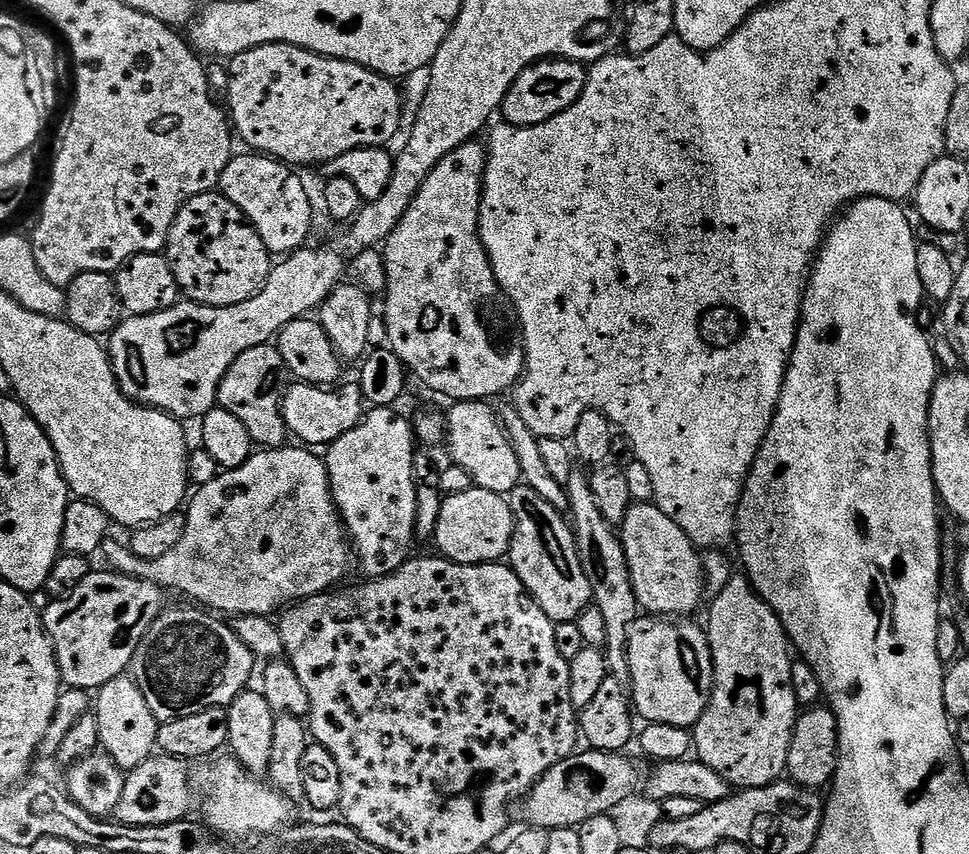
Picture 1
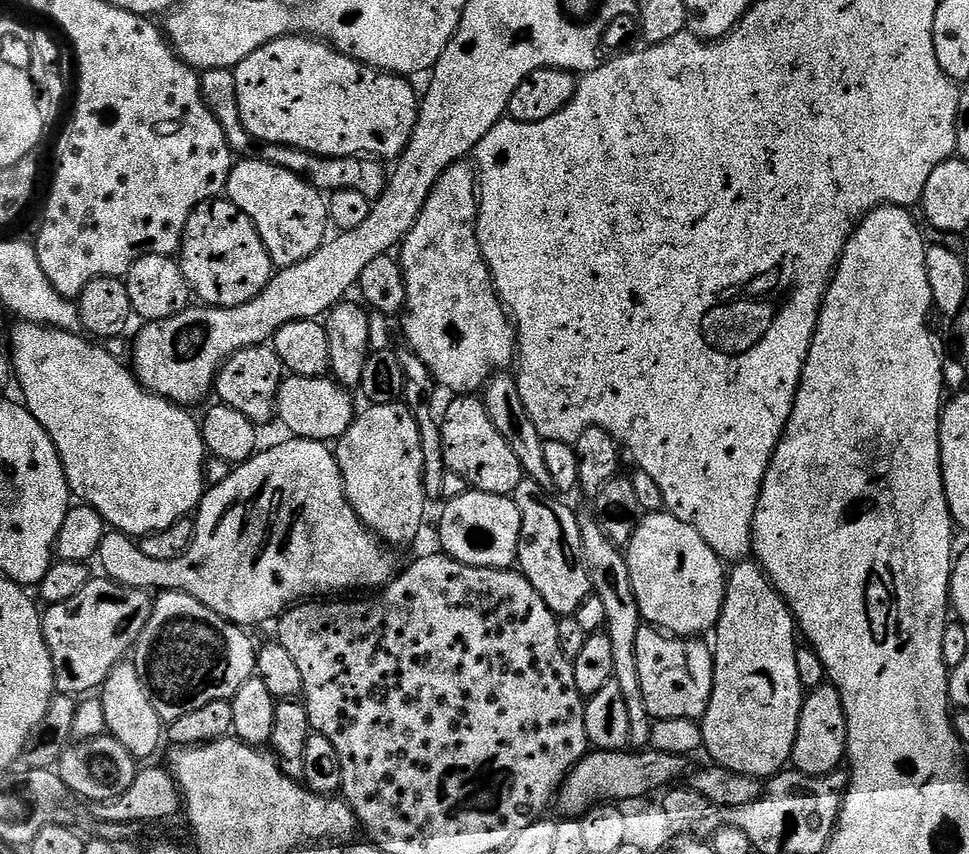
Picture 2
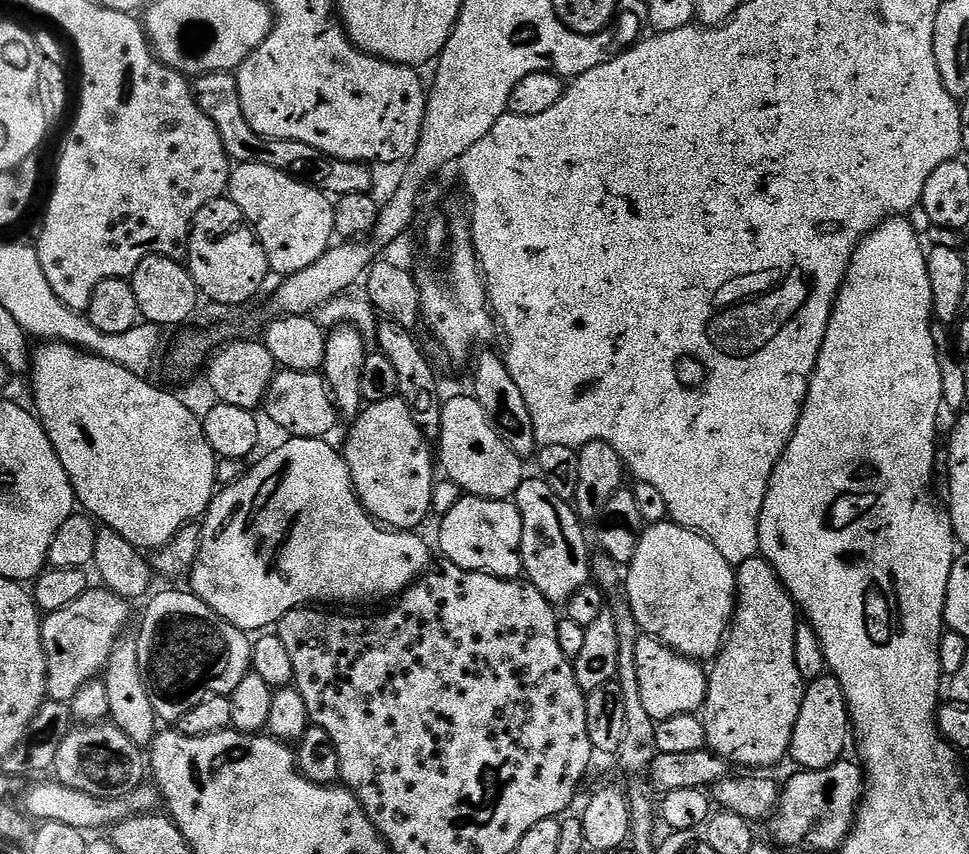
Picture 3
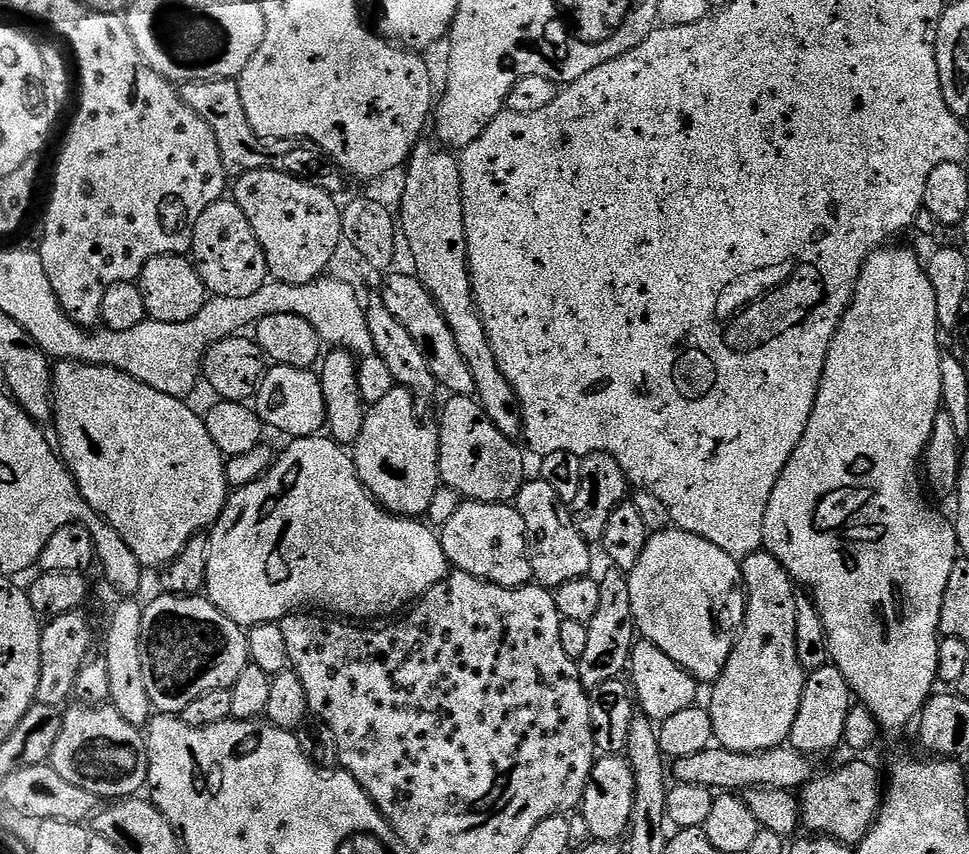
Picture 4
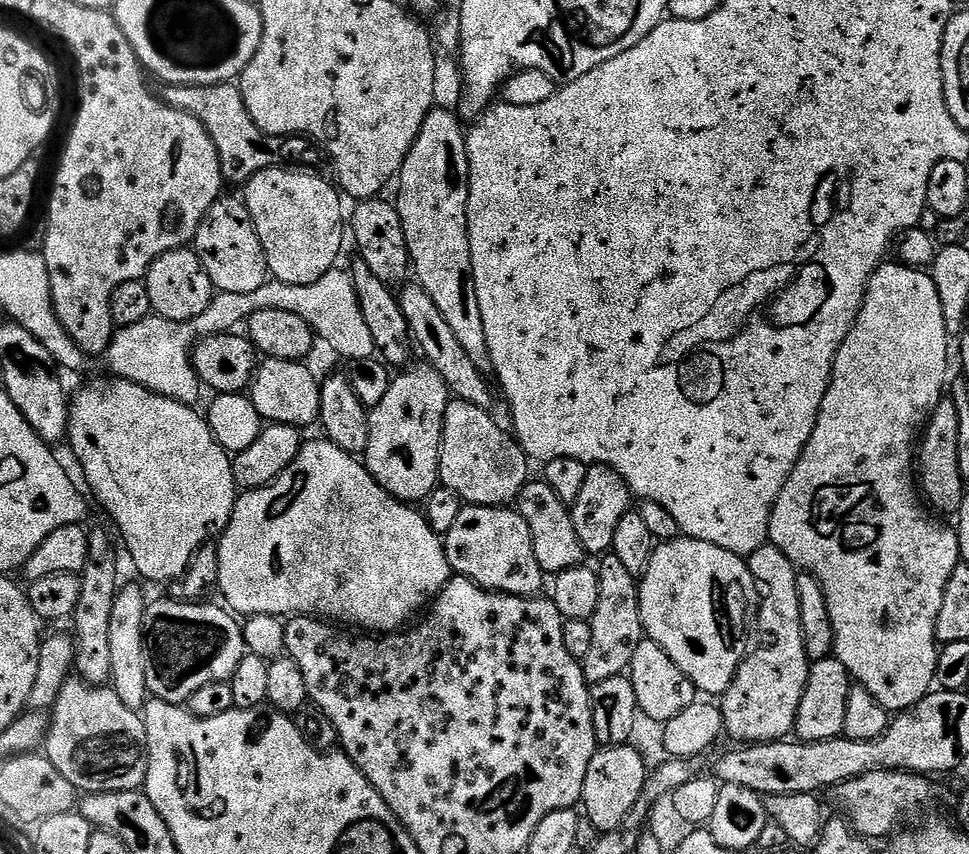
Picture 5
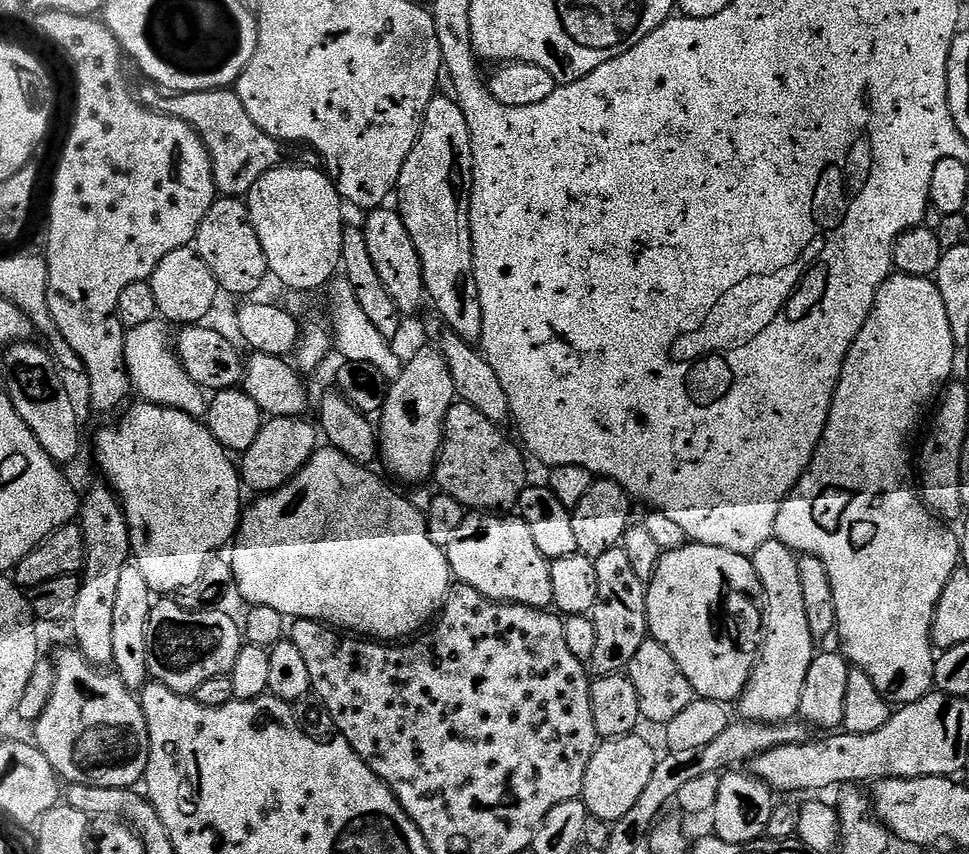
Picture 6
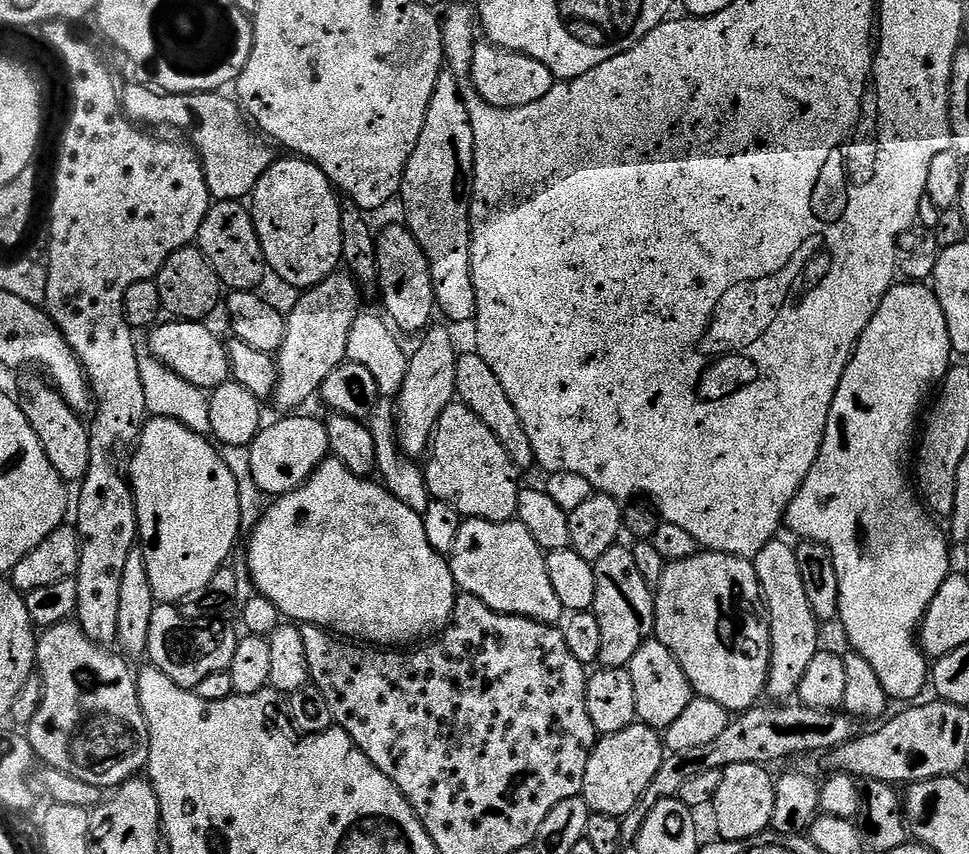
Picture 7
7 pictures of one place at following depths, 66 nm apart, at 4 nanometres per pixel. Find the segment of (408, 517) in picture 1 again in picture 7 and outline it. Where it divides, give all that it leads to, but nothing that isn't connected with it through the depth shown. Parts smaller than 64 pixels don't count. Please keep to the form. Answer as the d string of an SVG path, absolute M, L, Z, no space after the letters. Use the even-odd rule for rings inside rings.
M432 326L423 333L420 345L408 358L406 382L395 401L396 434L401 451L408 457L419 458L429 451L432 433L436 430L438 418L442 418L442 410L446 410L457 399L456 379L458 366L456 358L458 349L452 341L451 327L436 328Z

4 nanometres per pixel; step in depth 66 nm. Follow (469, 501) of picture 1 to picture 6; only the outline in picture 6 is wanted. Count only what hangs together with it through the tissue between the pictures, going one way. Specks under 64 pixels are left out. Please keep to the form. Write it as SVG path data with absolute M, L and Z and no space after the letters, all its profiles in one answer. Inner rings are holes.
M468 514L454 542L446 549L453 577L466 586L474 586L487 600L506 604L525 604L531 608L553 607L550 587L550 561L538 550L530 526L512 514Z

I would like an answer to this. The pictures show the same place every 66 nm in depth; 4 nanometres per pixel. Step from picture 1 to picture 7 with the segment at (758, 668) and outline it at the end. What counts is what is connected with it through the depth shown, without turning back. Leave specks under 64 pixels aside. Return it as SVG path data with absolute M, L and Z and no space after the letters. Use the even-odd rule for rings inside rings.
M783 538L771 540L754 557L756 573L760 579L762 600L766 605L770 630L772 631L772 666L768 671L767 695L776 702L784 702L797 695L802 674L810 667L814 654L821 651L821 621L816 619L806 596L802 582L802 570L798 570L796 549Z

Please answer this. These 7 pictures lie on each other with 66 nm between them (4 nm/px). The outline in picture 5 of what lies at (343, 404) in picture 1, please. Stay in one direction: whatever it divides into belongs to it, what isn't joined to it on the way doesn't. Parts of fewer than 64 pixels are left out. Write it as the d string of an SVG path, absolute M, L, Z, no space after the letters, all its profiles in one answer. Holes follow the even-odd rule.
M265 359L257 367L250 385L250 399L258 410L260 419L268 424L285 424L291 428L307 430L320 418L320 385L307 363L298 360Z

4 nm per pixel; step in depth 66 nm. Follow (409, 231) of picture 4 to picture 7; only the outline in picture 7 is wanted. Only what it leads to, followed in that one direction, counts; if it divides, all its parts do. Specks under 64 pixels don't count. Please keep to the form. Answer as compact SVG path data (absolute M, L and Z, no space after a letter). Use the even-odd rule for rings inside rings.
M444 70L434 86L418 146L414 146L410 162L406 162L398 200L404 203L403 219L407 228L412 231L430 262L436 307L453 320L453 325L476 319L472 231L468 221L473 174L474 130L470 126L470 114L460 93L460 81L451 71Z

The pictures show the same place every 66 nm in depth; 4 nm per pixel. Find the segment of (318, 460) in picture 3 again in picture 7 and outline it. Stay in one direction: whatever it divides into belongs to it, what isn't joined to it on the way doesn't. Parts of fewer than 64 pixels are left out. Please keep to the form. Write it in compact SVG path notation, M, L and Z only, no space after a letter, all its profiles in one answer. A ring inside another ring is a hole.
M334 458L322 461L301 488L296 488L285 496L275 497L265 507L264 515L261 516L255 528L251 529L250 536L252 536L252 542L248 546L246 563L248 573L252 575L255 591L261 596L270 598L270 602L278 606L281 617L289 621L299 622L301 625L316 624L319 628L341 638L351 638L368 646L416 646L427 641L433 634L443 632L452 620L452 611L458 595L456 579L452 573L451 563L441 553L436 552L430 546L430 542L426 542L423 515L406 506L405 502L400 502L394 494L387 491L383 483L372 478L355 476L353 472L346 470L346 466L342 466L342 462Z

